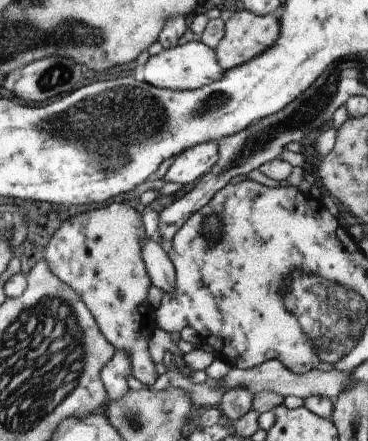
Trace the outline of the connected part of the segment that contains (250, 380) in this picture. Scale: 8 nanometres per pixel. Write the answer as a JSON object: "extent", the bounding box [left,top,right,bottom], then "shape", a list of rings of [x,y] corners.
{"extent":[223,359,349,403],"shape":[[[271,359],[271,361],[265,361],[257,367],[253,367],[251,371],[231,369],[231,373],[227,377],[223,377],[223,385],[225,385],[225,391],[229,391],[229,389],[249,389],[253,395],[273,391],[275,395],[281,395],[291,403],[303,403],[307,397],[329,397],[335,403],[337,395],[349,385],[349,373],[341,373],[341,371],[325,373],[325,371],[313,369],[313,371],[307,371],[303,375],[295,375],[289,369],[285,369],[279,359]]]}

